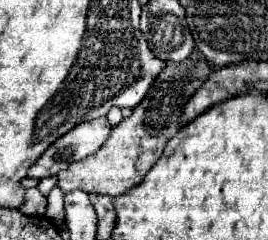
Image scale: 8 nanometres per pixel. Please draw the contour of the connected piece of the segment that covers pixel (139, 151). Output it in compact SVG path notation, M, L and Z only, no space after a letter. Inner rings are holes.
M186 59L184 63L168 63L168 69L154 81L144 101L134 109L132 117L122 119L120 125L112 129L106 145L82 161L74 161L66 171L58 173L58 187L64 193L82 189L86 193L118 197L142 183L146 171L152 169L152 165L160 159L168 139L172 139L180 129L180 115L184 105L194 95L194 91L202 87L210 73L212 69L206 61L194 63Z

